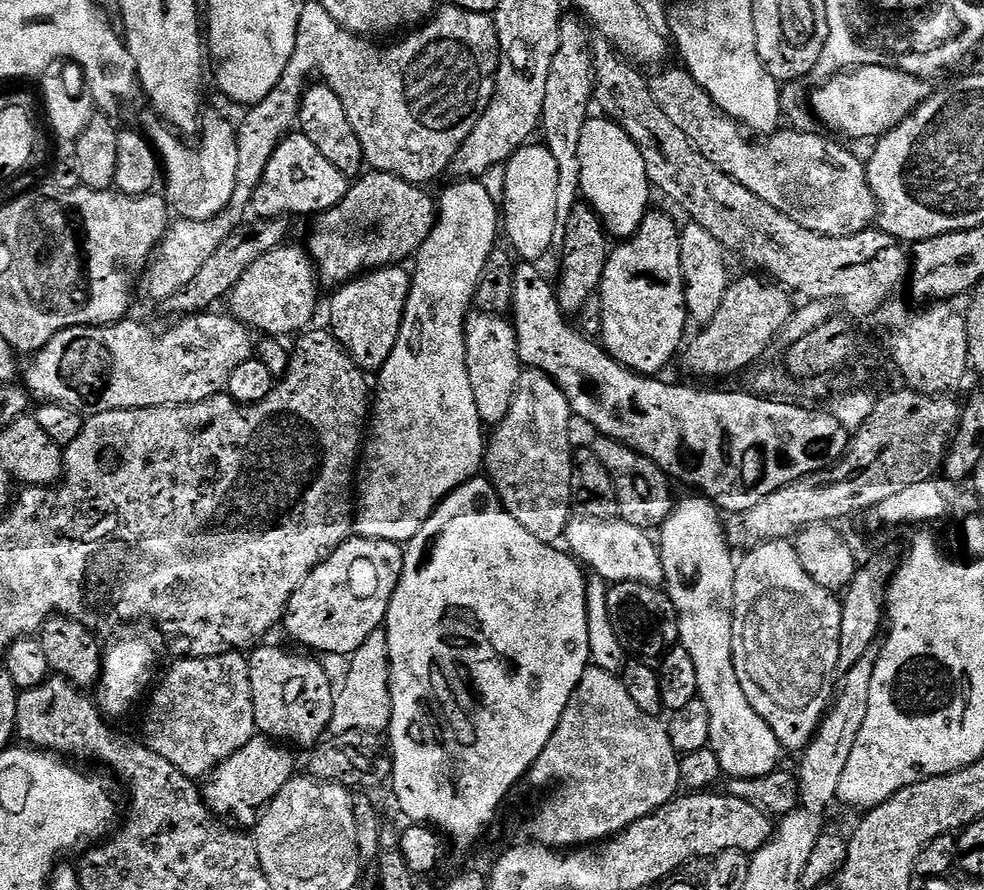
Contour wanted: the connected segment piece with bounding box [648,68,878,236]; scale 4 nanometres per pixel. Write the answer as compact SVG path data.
M687 70L660 72L648 80L648 89L662 114L722 174L734 178L750 194L758 194L762 202L770 202L774 210L782 210L786 218L794 218L803 228L823 236L853 236L869 231L868 223L877 219L878 201L868 185L865 161L840 145L814 136L810 130L777 130L755 144L755 139L716 105Z

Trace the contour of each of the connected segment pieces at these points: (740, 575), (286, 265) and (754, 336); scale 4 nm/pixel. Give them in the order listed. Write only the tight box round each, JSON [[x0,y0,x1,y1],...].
[[730,540,842,753],[226,246,318,337],[683,276,793,380]]

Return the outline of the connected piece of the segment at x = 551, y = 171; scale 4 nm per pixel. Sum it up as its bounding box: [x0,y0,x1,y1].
[502,142,558,262]

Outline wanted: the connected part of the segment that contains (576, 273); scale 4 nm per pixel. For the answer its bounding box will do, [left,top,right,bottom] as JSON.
[555,204,610,315]

